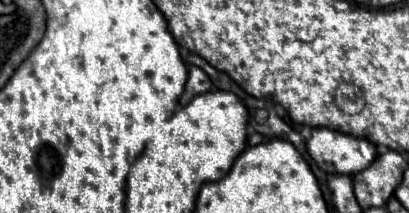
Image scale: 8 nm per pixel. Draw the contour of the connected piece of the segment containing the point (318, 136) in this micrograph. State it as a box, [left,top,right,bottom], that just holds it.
[307,127,377,175]

